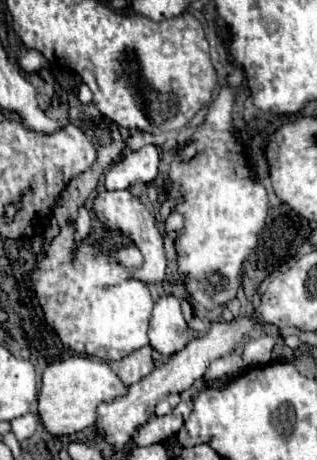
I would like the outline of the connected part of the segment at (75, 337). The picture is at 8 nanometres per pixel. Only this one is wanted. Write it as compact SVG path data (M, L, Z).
M73 224L61 228L61 234L37 260L37 270L31 274L33 288L43 306L47 324L65 346L109 362L121 360L129 352L149 344L147 326L153 300L149 288L127 274L127 268L139 268L143 264L143 256L133 246L105 252L87 240L83 240L73 254L73 230Z

